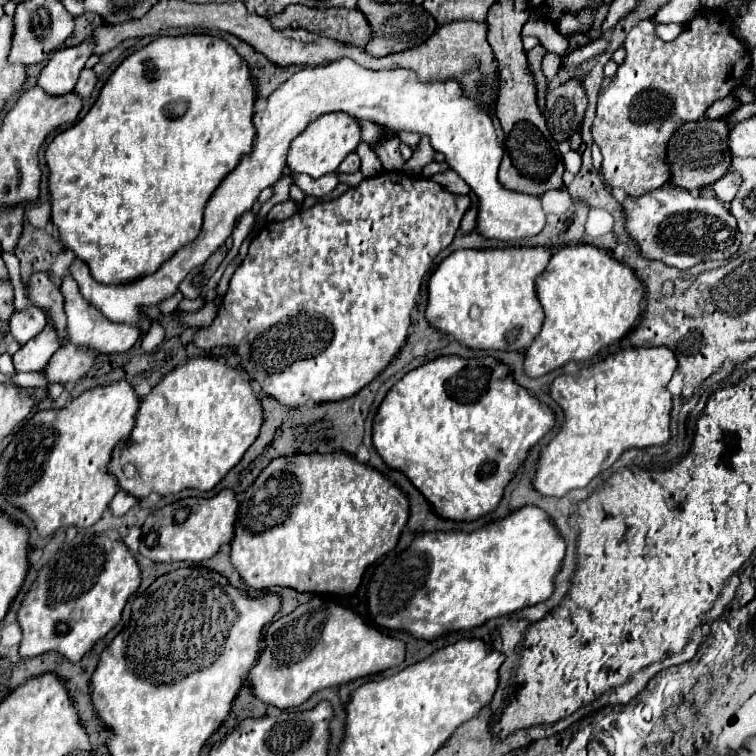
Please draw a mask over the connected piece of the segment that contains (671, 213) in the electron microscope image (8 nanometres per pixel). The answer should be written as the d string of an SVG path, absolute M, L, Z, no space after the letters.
M664 184L646 196L622 200L626 232L648 260L660 260L668 266L686 270L700 260L728 260L740 248L740 232L734 216L718 198L704 198L688 190Z

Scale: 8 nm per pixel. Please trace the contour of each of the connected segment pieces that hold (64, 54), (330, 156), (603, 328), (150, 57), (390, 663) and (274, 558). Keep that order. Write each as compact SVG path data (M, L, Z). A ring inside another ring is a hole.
M86 38L78 46L58 50L48 62L48 66L42 70L38 86L42 86L46 92L54 96L70 92L70 88L76 86L86 60L92 56L92 48L94 48L92 38Z
M334 112L330 116L320 116L318 120L314 120L314 124L310 124L310 128L300 132L292 140L292 144L286 152L286 166L288 166L290 172L320 178L324 174L336 172L340 162L348 156L348 152L356 150L360 140L362 140L360 138L360 126L358 126L356 118L352 118L344 112Z
M570 244L552 254L550 264L536 278L536 294L544 310L544 324L524 352L524 372L532 378L556 370L568 360L586 362L632 330L642 314L644 284L608 250Z
M186 34L186 36L176 36L176 38L172 36L156 38L142 50L128 56L108 78L104 88L100 90L96 104L90 108L90 112L82 120L78 120L76 124L60 132L46 148L44 156L50 168L48 186L50 186L50 196L52 196L50 218L52 218L52 224L58 228L60 244L72 250L78 260L86 262L92 278L102 284L124 284L124 282L132 282L132 280L138 280L142 276L156 272L162 266L162 262L166 262L176 250L190 244L200 234L206 200L216 190L216 186L222 182L222 178L238 166L240 158L250 152L254 144L254 136L256 136L256 130L252 126L254 100L256 100L256 88L254 88L254 80L250 76L248 64L226 40L218 36Z
M314 596L266 628L262 650L248 672L248 682L254 698L284 710L304 704L318 690L394 668L404 662L404 654L402 640L386 636L344 606Z
M350 454L280 456L274 458L244 492L234 524L234 540L230 544L232 564L242 582L254 590L288 586L296 592L352 594L360 586L364 570L396 546L408 522L408 510L408 498L398 486Z

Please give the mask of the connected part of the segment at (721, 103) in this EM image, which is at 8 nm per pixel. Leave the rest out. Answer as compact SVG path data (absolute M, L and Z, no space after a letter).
M726 96L726 98L716 100L712 106L708 106L706 116L708 116L708 118L722 118L724 114L736 110L738 106L740 106L740 104L736 104L736 98L734 98L734 96Z

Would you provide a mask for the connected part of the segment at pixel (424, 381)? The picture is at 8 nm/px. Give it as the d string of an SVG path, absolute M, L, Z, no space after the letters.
M440 356L412 372L408 372L402 380L398 380L390 392L386 394L386 398L382 400L382 404L378 406L378 412L374 416L374 424L372 424L372 442L374 448L378 450L378 454L382 456L382 460L388 464L388 468L398 470L402 474L408 476L408 480L420 490L420 494L430 502L430 508L434 508L434 512L438 512L438 516L446 518L446 520L464 520L464 522L472 522L492 510L496 510L496 506L502 500L504 494L504 486L512 480L516 468L524 462L528 448L532 448L544 434L548 434L554 426L554 412L542 404L538 398L534 398L526 388L516 386L516 382L510 378L508 368L494 360L494 358L458 358L458 356Z

